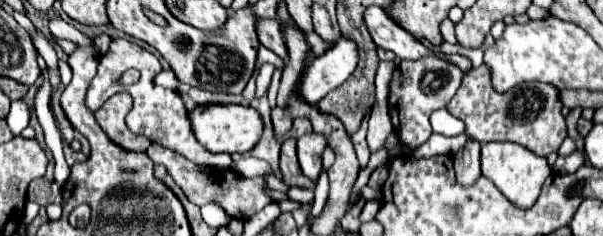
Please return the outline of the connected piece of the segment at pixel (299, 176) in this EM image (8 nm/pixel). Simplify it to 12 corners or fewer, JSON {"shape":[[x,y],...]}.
{"shape":[[296,140],[280,150],[282,180],[288,186],[314,188],[296,158]]}

